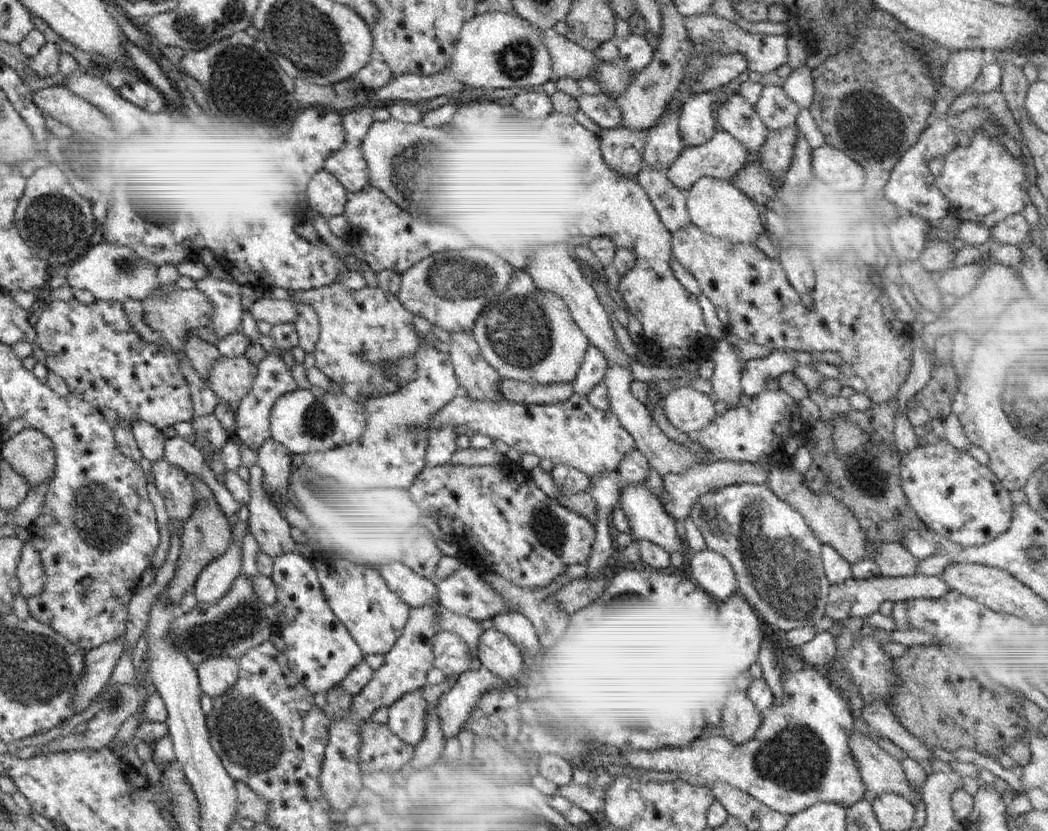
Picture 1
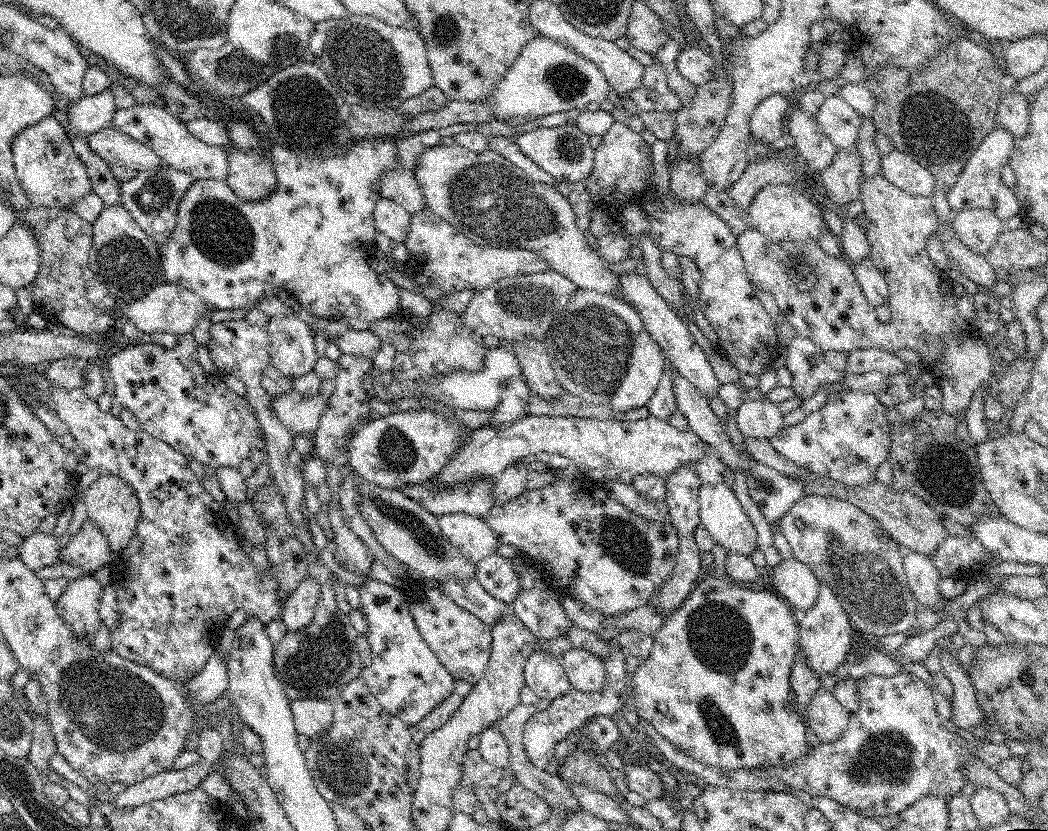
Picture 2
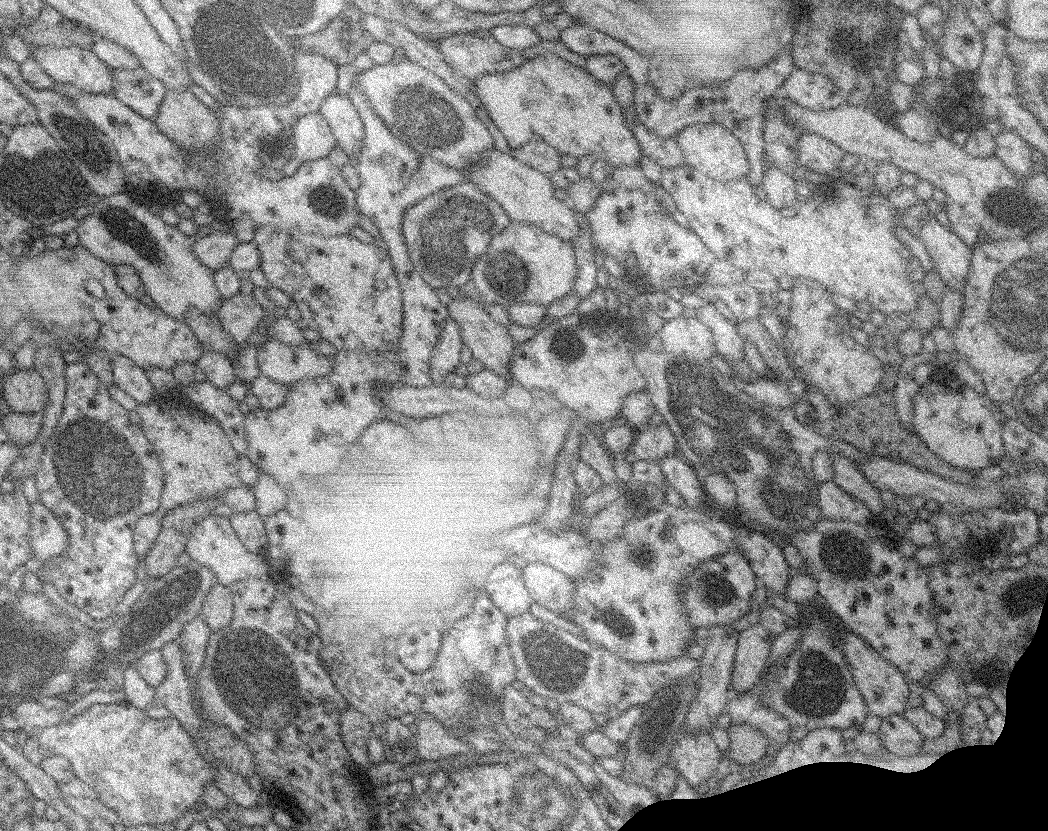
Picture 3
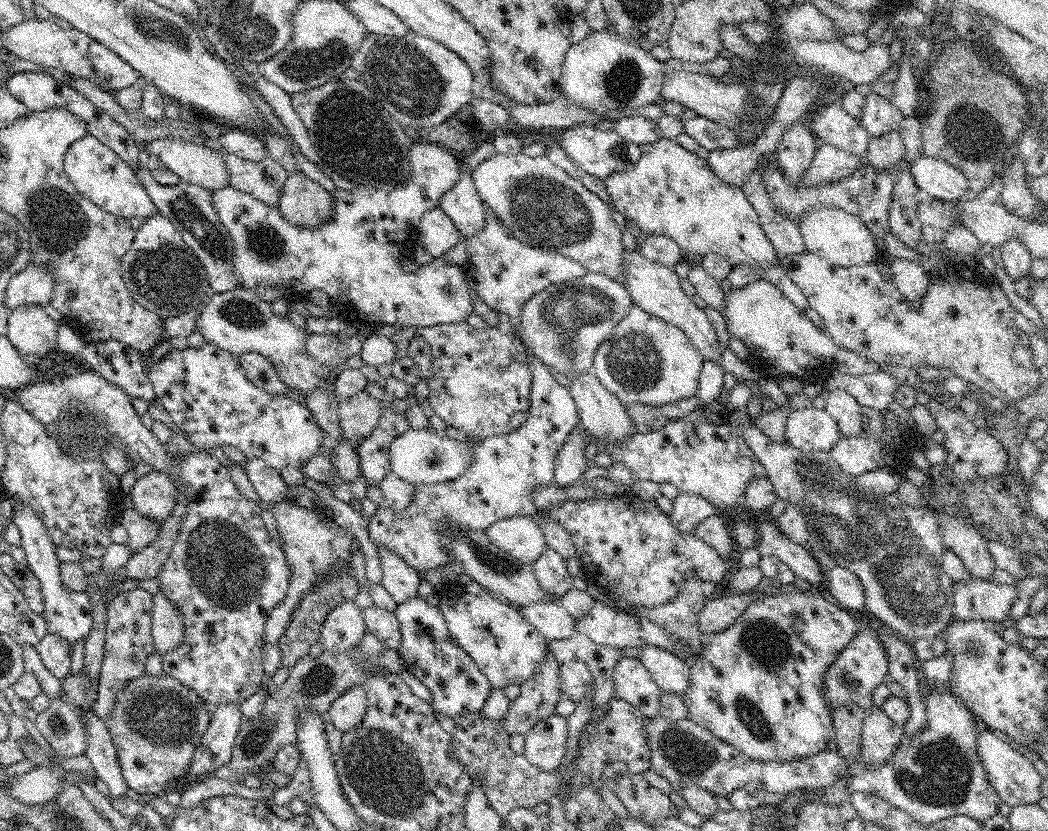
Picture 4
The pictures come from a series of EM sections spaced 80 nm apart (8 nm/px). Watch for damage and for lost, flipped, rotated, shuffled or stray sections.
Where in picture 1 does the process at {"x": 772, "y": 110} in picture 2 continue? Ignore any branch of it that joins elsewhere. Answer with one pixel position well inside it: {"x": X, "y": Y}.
{"x": 697, "y": 125}

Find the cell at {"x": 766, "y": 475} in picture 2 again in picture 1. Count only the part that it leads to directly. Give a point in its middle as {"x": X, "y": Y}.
{"x": 680, "y": 493}

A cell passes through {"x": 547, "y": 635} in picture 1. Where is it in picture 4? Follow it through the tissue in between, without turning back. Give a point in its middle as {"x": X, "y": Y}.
{"x": 680, "y": 616}

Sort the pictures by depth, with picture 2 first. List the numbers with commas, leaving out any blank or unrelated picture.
2, 1, 4, 3

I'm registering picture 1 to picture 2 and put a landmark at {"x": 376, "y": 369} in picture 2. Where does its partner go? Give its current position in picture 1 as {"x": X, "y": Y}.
{"x": 301, "y": 340}

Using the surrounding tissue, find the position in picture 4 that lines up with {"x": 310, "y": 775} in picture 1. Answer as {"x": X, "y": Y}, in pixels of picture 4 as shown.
{"x": 448, "y": 812}

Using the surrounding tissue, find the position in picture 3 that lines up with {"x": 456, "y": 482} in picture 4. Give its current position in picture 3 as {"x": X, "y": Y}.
{"x": 327, "y": 388}

